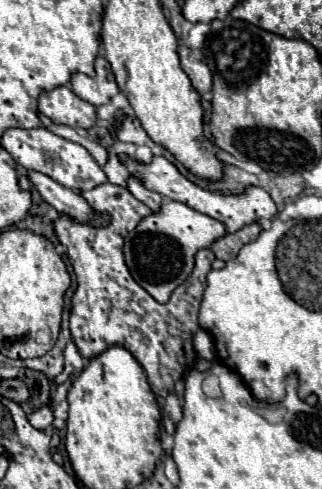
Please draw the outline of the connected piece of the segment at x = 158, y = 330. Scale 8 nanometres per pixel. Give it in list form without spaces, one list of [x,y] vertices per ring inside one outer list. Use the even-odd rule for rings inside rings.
[[[104,182],[88,192],[82,192],[82,196],[88,200],[88,204],[94,210],[108,212],[112,216],[112,220],[110,220],[110,226],[106,226],[106,228],[78,224],[68,216],[60,216],[54,220],[54,230],[60,238],[60,242],[64,246],[68,246],[66,254],[72,260],[72,268],[74,268],[76,282],[78,282],[78,288],[72,296],[72,314],[70,314],[70,332],[72,332],[74,344],[78,346],[80,354],[86,360],[92,356],[98,356],[100,352],[104,352],[108,346],[114,346],[114,344],[128,348],[134,354],[134,358],[142,364],[152,390],[156,394],[166,392],[166,384],[174,384],[176,380],[180,380],[186,374],[188,368],[192,368],[194,354],[196,354],[192,348],[192,334],[200,328],[198,326],[198,308],[200,308],[204,288],[206,288],[206,276],[212,270],[214,256],[210,250],[202,250],[196,256],[196,266],[194,266],[194,272],[190,274],[190,278],[172,292],[168,304],[158,304],[142,286],[138,286],[134,282],[134,278],[130,276],[130,272],[124,264],[124,254],[122,254],[122,244],[124,244],[126,232],[132,230],[144,216],[152,214],[152,210],[148,206],[144,206],[142,202],[138,202],[126,188],[114,186],[110,182]]]

